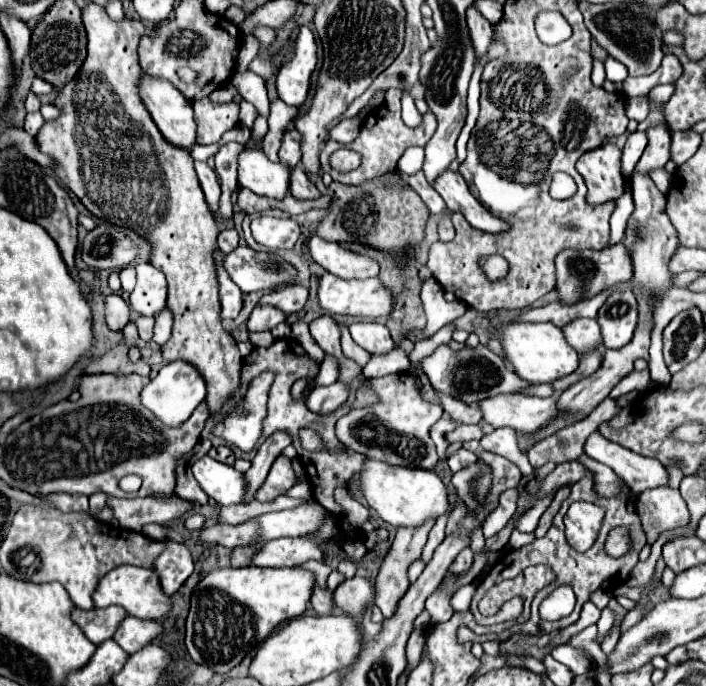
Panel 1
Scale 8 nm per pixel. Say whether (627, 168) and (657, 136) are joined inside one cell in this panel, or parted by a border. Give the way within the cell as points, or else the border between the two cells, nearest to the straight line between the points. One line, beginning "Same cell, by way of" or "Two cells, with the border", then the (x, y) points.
Two cells, with the border (635, 172), (635, 166), (637, 165), (637, 162), (640, 161), (640, 159), (642, 158), (642, 155), (644, 154), (647, 145), (646, 132)

